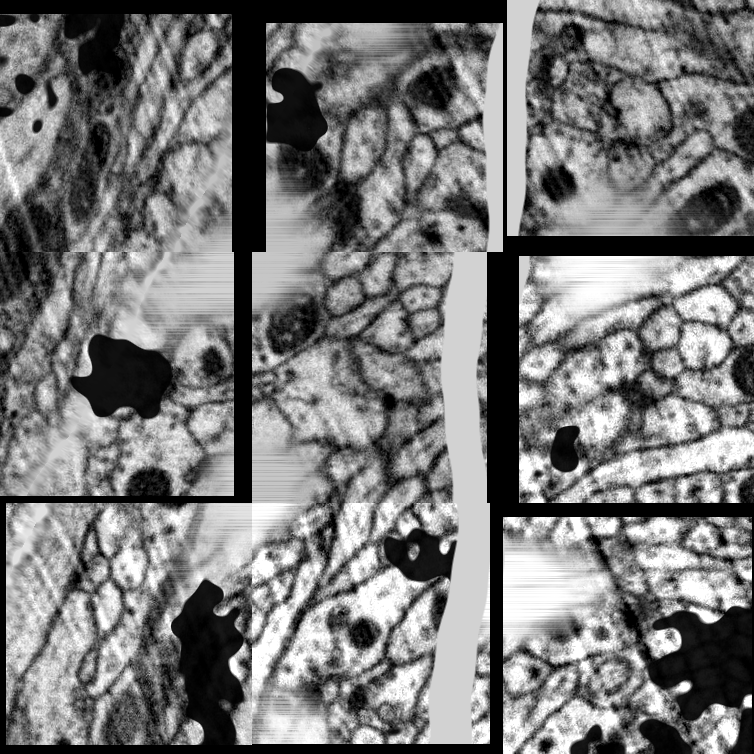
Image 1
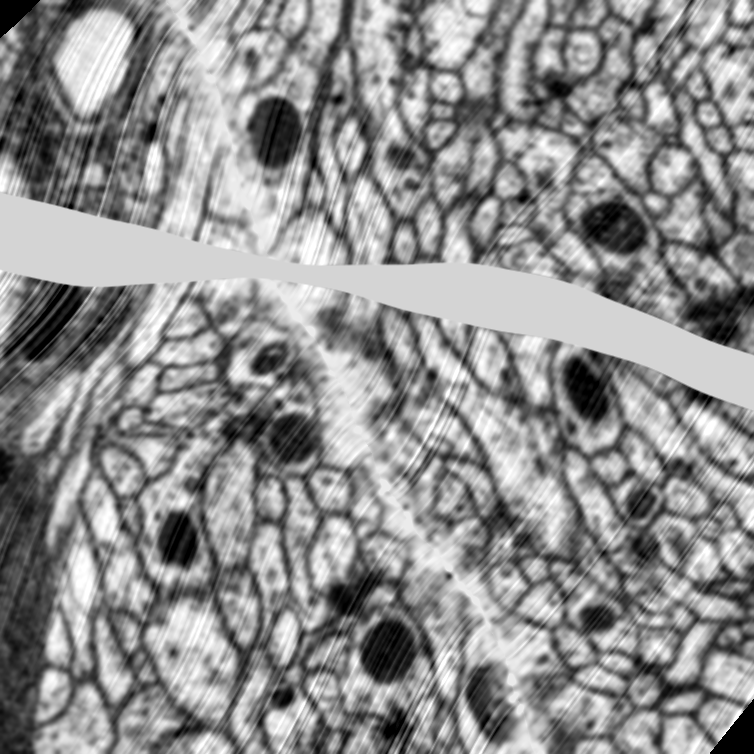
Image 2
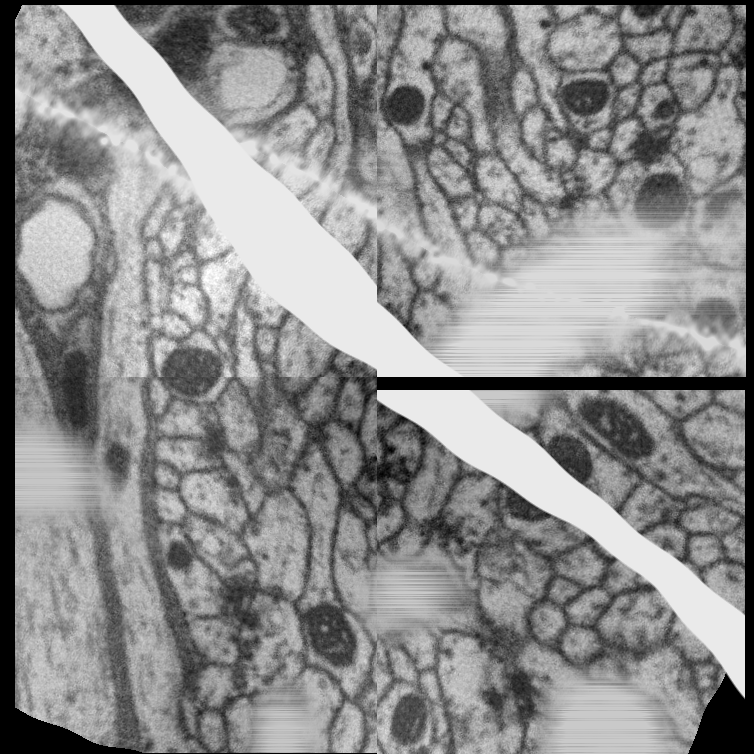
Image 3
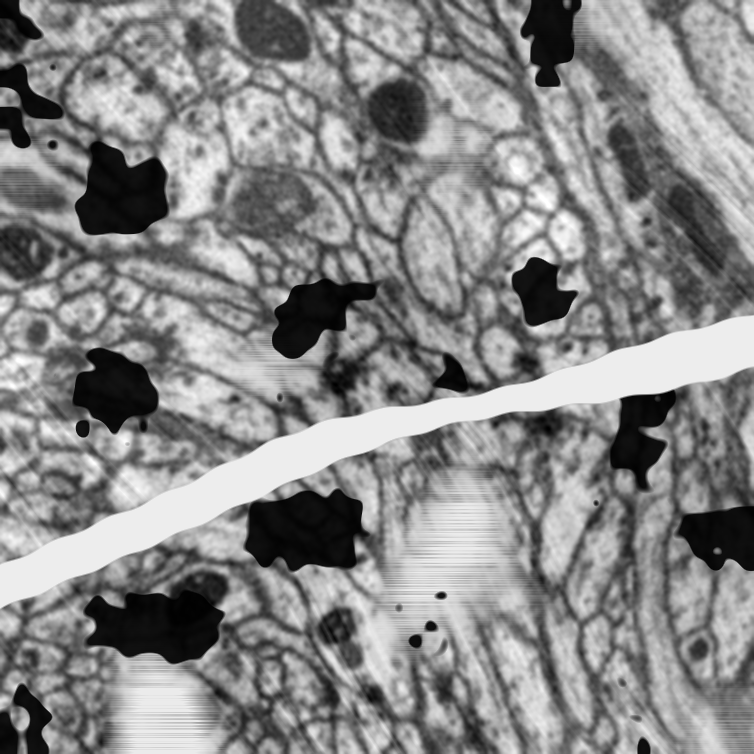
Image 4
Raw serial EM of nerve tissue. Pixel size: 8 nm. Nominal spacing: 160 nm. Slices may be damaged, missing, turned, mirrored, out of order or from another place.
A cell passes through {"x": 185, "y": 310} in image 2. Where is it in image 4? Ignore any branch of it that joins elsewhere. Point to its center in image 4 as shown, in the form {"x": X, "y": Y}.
{"x": 590, "y": 322}

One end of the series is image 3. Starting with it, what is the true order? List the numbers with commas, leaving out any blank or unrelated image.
3, 4, 1, 2

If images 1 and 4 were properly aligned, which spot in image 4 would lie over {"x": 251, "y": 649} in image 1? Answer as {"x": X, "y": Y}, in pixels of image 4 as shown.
{"x": 453, "y": 675}

